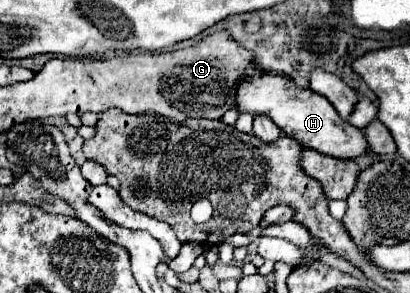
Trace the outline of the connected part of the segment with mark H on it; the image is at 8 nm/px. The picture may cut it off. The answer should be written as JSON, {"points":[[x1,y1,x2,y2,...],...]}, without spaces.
{"points":[[262,71,256,75,246,75,236,83,236,111,252,115,268,115,284,133,300,141,306,149,316,149,330,157,356,159,368,151,364,133,352,127,348,121,336,115,336,109,328,99,316,95,312,89,300,89,294,79]]}

